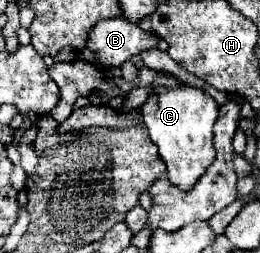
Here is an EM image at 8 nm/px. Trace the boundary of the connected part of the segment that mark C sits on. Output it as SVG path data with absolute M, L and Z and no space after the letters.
M179 84L179 88L153 86L153 96L141 106L151 142L159 148L159 156L167 164L167 178L181 190L193 188L215 160L213 126L219 114L219 104L201 88Z

